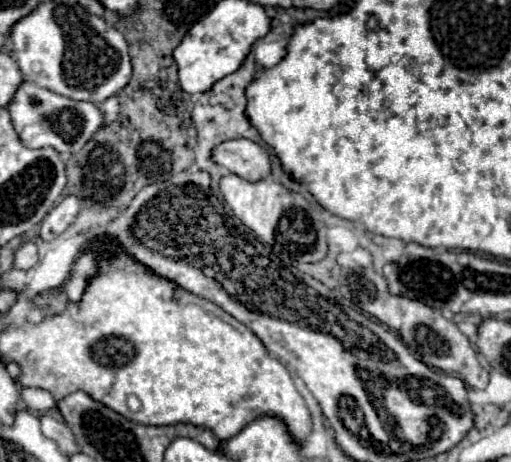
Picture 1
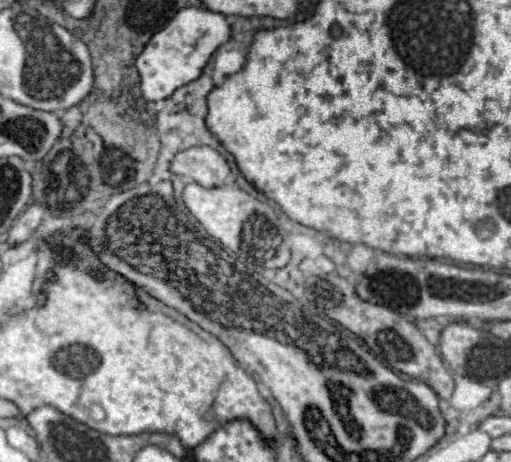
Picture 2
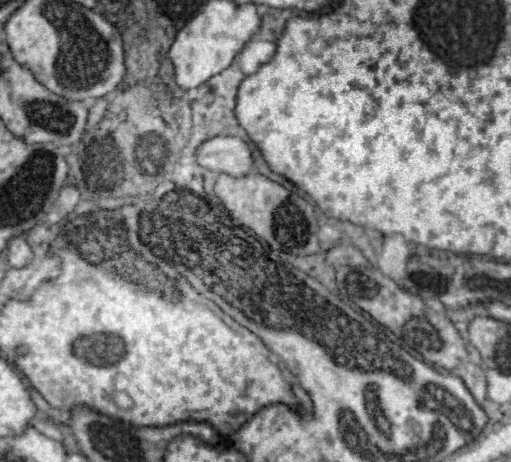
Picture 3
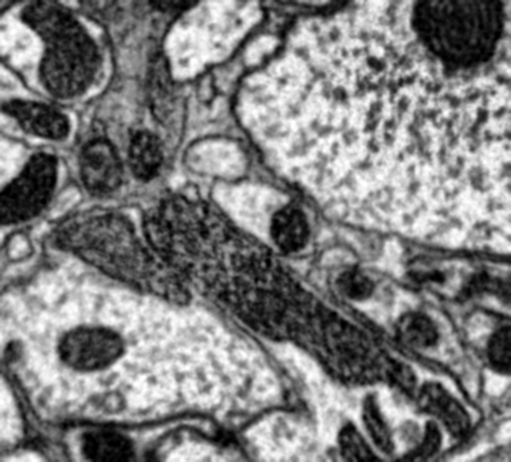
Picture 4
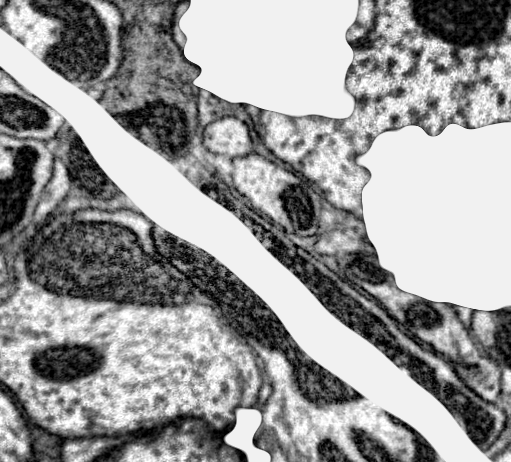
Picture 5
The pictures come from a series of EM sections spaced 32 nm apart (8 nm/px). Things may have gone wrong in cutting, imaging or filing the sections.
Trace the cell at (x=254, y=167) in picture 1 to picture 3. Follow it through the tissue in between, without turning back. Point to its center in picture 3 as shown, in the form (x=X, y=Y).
(x=231, y=155)

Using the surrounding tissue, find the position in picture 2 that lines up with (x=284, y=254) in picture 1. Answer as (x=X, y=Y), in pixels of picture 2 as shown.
(x=249, y=262)

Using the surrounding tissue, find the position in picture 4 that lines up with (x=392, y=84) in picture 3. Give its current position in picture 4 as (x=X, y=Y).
(x=397, y=83)

